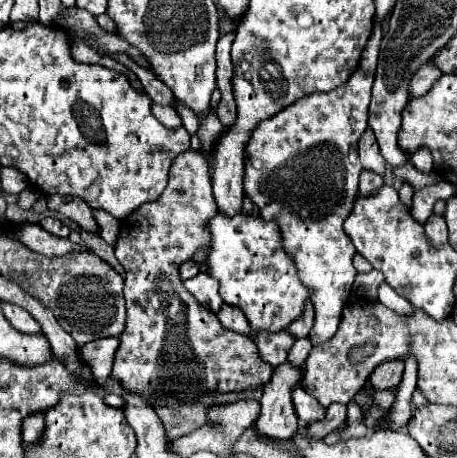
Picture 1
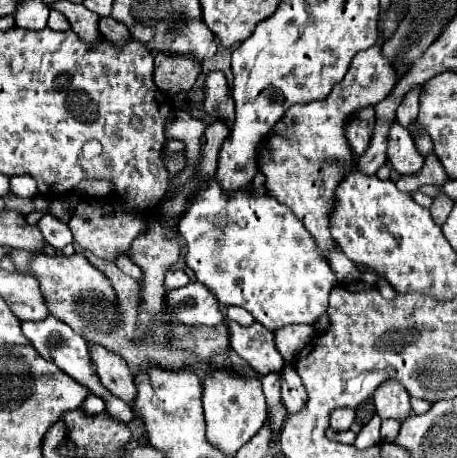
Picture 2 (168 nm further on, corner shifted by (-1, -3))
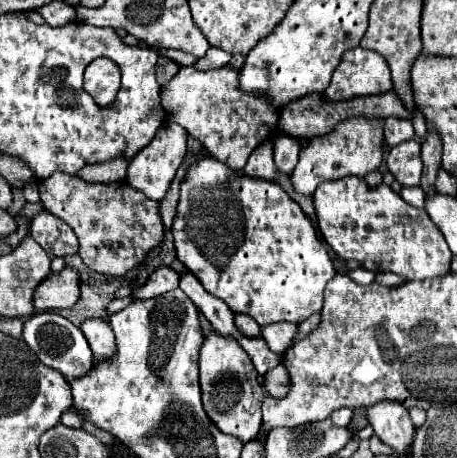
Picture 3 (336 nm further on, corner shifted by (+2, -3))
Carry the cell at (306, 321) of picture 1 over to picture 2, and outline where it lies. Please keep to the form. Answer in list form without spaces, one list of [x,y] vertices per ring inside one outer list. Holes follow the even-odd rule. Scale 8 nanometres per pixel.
[[[286,325],[274,331],[274,343],[286,361],[292,361],[314,337],[312,325]]]

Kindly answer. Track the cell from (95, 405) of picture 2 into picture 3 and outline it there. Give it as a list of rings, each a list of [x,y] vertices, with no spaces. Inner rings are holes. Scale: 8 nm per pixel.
[[[75,409],[65,411],[65,417],[61,419],[61,423],[69,425],[69,427],[81,427],[81,425],[83,425],[83,421],[85,421],[85,417],[83,417],[79,411],[75,411]]]

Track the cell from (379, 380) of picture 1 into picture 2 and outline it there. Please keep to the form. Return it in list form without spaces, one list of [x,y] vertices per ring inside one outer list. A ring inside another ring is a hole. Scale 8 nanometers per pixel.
[[[386,381],[380,389],[376,389],[374,407],[380,419],[404,421],[412,413],[412,405],[406,389],[402,389],[402,385],[394,381]]]

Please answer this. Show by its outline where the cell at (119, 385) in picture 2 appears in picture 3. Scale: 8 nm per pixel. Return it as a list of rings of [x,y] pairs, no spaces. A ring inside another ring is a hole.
[[[89,319],[81,325],[81,331],[89,341],[95,361],[109,361],[111,357],[115,357],[115,353],[117,353],[115,333],[109,327],[109,323],[99,321],[99,319]]]

